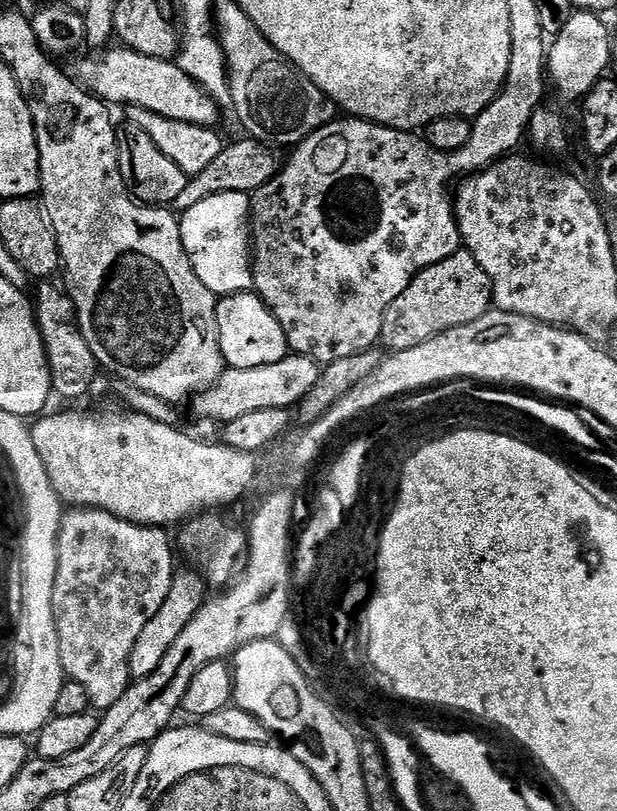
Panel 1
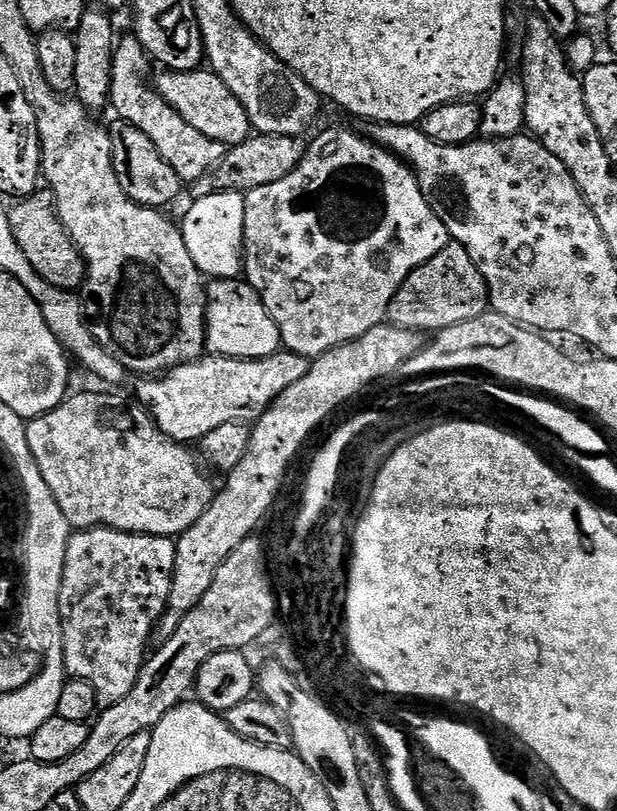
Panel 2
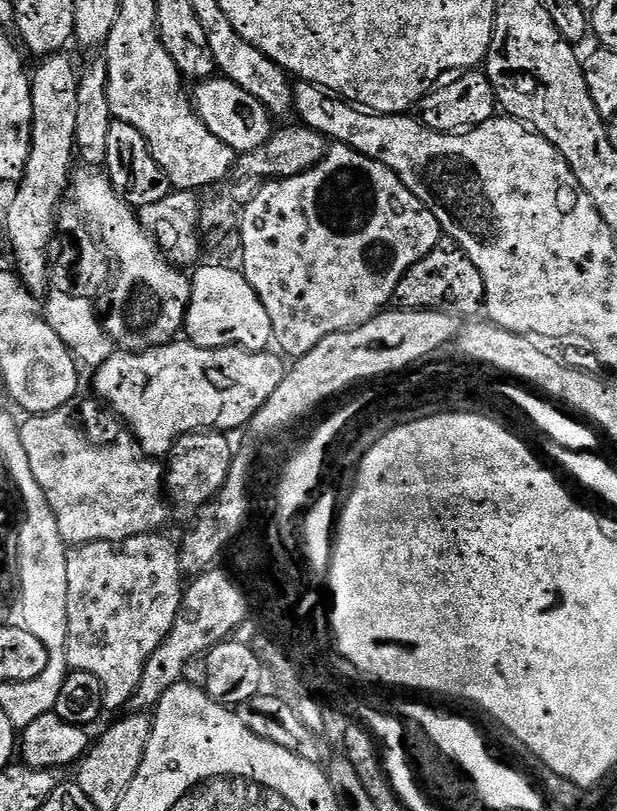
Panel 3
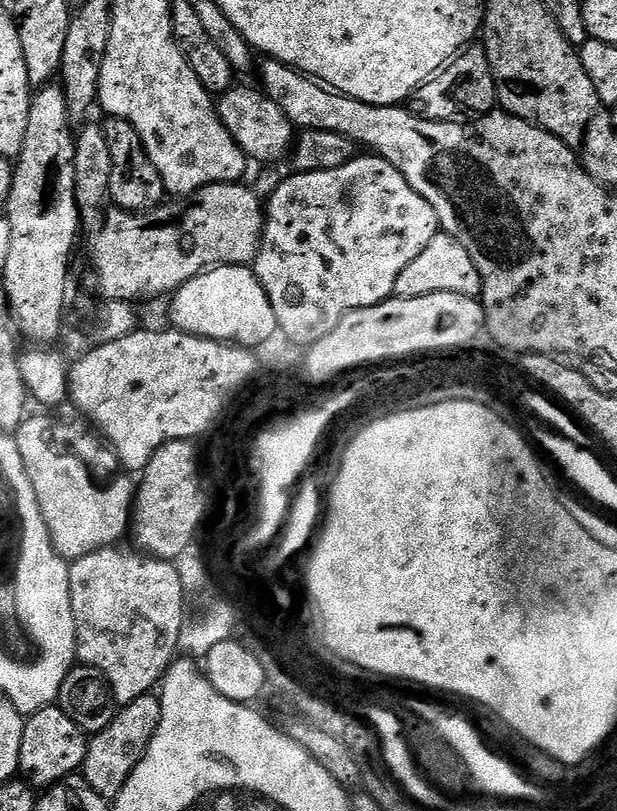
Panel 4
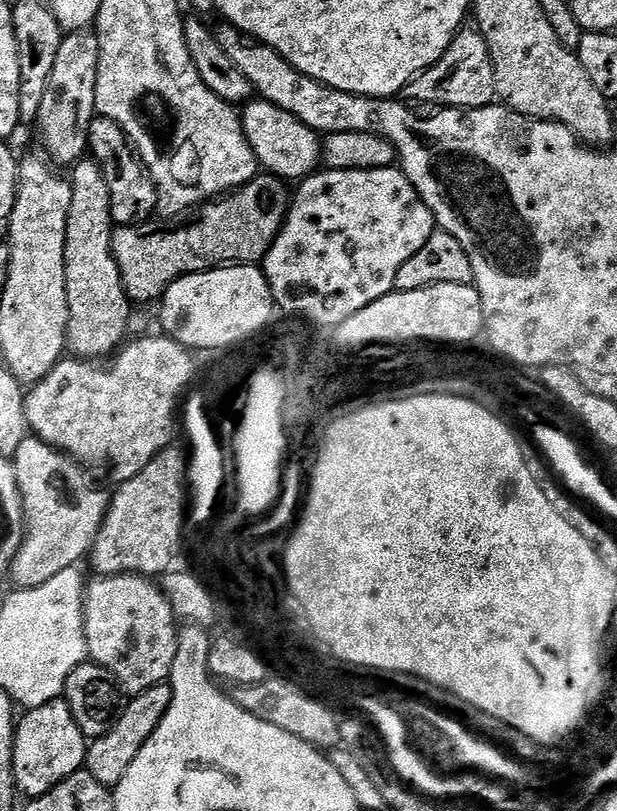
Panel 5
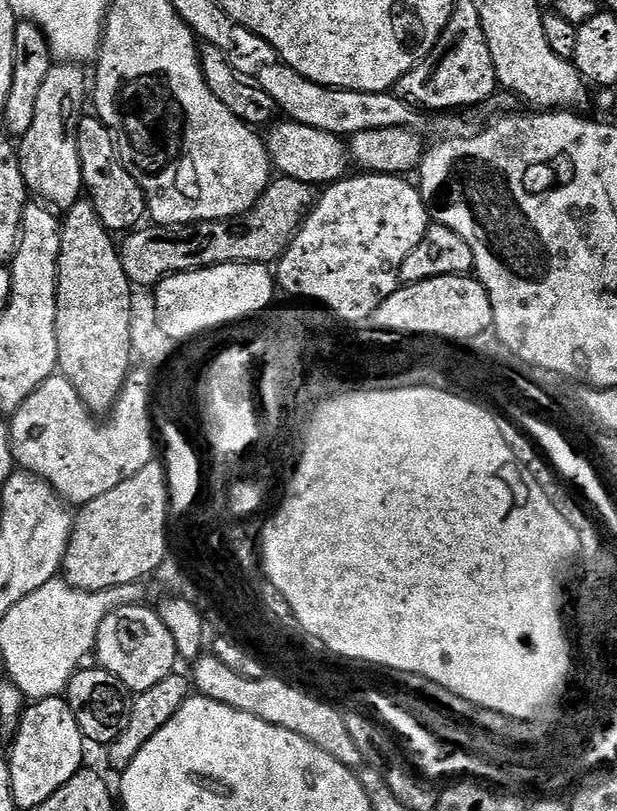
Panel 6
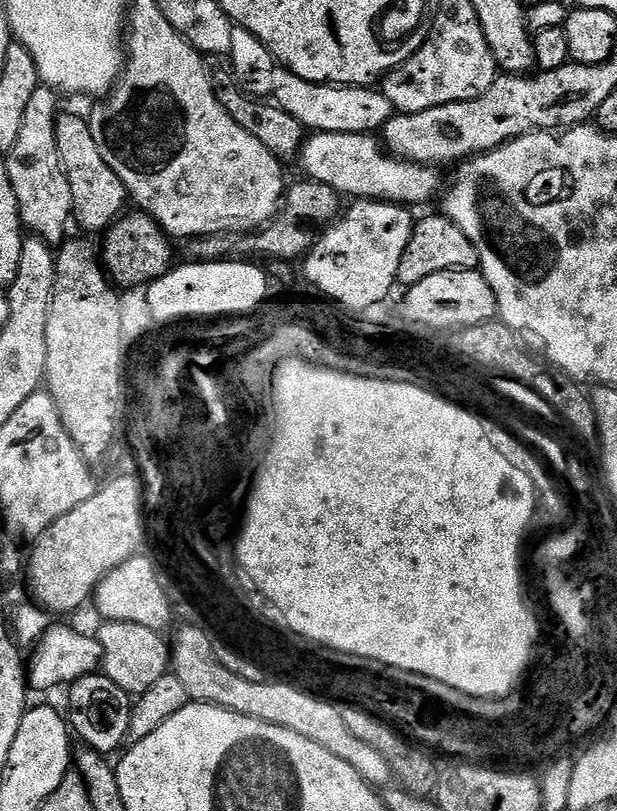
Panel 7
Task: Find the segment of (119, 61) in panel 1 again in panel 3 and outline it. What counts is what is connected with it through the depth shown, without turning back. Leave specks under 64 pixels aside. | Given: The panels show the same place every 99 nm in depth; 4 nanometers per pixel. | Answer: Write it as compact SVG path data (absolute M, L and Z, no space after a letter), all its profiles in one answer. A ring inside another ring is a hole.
M213 78L199 81L195 88L191 97L196 106L196 116L202 118L202 122L206 122L210 134L222 138L222 142L226 142L226 146L230 146L236 153L254 150L272 137L274 131L272 113L266 110L266 106L262 106L262 102L258 102L258 98L254 98L254 94L242 90L242 86L223 78Z

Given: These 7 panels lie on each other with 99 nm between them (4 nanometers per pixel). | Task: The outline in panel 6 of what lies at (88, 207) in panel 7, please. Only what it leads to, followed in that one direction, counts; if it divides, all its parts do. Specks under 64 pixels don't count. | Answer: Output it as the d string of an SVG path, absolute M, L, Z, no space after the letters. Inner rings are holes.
M84 114L75 125L74 135L78 142L78 158L82 162L84 187L92 203L96 205L98 218L102 218L102 226L106 226L113 234L128 234L139 229L148 216L146 198L142 194L142 186L138 186L134 178L130 178L130 174L116 157L116 146L112 143L107 126L99 116Z

